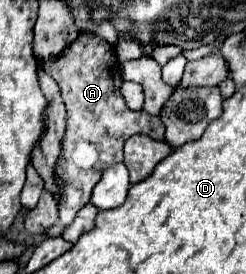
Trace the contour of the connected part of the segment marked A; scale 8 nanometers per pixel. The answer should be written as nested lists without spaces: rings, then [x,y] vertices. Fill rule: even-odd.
[[[79,34],[79,38],[55,60],[47,62],[43,70],[57,80],[67,106],[67,134],[63,138],[63,158],[59,160],[57,182],[65,192],[59,202],[59,222],[47,232],[49,236],[61,236],[61,232],[75,220],[77,212],[91,202],[91,192],[101,180],[105,168],[123,162],[123,144],[133,134],[145,134],[155,140],[163,140],[165,126],[159,118],[145,112],[133,112],[125,106],[119,94],[121,66],[113,54],[113,48],[95,38],[93,34]]]

